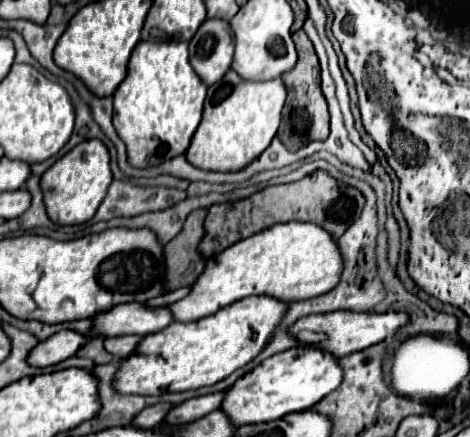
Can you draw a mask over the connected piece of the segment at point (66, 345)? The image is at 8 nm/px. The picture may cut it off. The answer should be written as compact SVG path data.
M61 330L37 344L37 350L33 350L33 354L29 354L29 364L39 366L39 368L59 364L59 362L75 356L83 344L87 344L87 338L83 334L79 334L75 330Z

